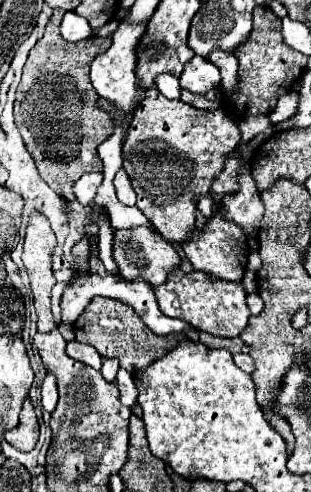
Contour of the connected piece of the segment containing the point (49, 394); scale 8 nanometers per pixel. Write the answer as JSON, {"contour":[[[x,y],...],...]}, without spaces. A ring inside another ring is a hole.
{"contour":[[[48,374],[42,382],[42,406],[46,412],[54,412],[58,402],[58,390],[56,390],[56,378]]]}

